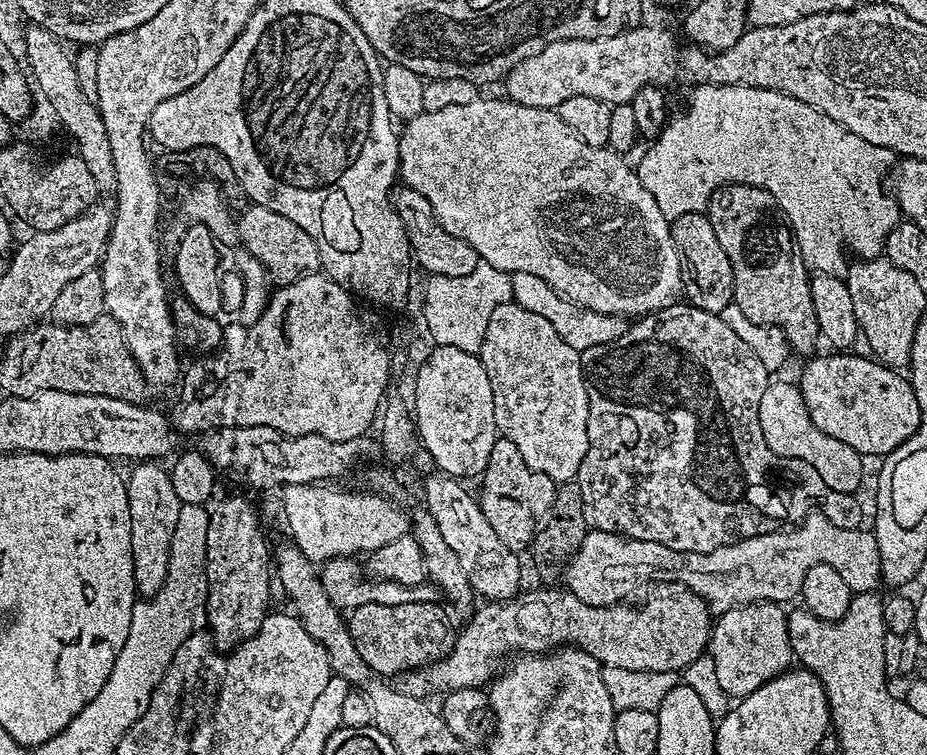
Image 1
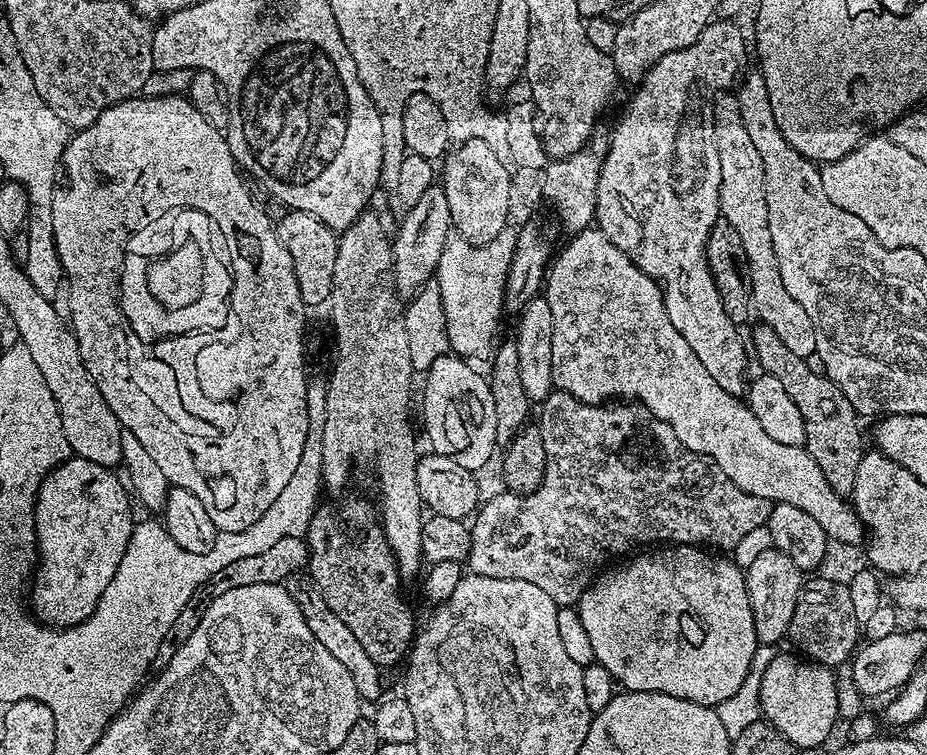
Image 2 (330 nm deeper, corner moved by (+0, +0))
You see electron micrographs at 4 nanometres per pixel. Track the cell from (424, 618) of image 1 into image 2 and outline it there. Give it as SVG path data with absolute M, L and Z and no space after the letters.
M348 500L341 508L317 507L314 518L308 527L308 563L307 575L311 576L314 586L318 586L318 594L326 598L326 606L350 626L354 638L362 642L362 650L374 658L374 662L382 670L392 668L407 657L413 639L418 631L418 620L412 617L412 608L400 597L396 587L402 583L402 577L396 570L396 559L384 536L384 530L378 523L378 512L364 500Z

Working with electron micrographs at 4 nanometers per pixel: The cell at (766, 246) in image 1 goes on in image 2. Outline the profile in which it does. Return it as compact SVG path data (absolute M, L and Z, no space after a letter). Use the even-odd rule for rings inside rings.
M757 323L750 336L750 348L754 360L761 364L763 371L769 376L778 378L786 389L786 394L798 406L802 414L802 422L806 426L806 438L803 447L807 448L810 458L818 462L818 470L826 474L826 482L838 495L847 497L854 486L854 478L858 475L858 462L862 462L866 451L864 436L860 433L861 417L857 416L854 406L850 406L850 398L834 386L827 376L814 374L807 365L805 357L794 354L770 326ZM756 351L756 354L755 354Z

